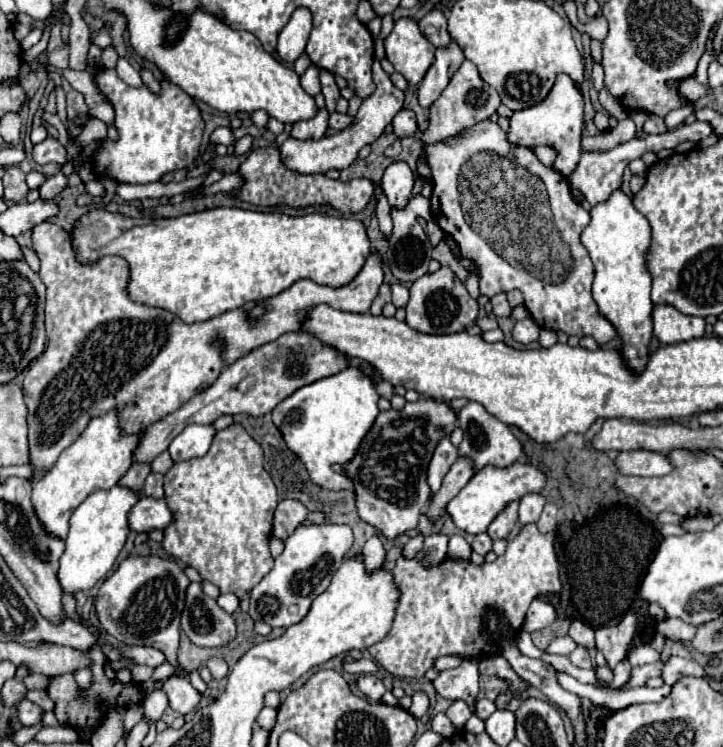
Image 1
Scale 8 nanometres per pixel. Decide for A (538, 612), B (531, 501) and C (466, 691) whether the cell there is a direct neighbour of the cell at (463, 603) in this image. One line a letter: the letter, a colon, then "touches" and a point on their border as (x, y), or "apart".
A: touches (526, 611)
B: touches (527, 523)
C: touches (472, 658)

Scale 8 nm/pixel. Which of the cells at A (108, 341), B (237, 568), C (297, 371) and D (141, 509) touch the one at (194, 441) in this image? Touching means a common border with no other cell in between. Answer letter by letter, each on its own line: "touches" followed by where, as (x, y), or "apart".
A: apart
B: touches (200, 456)
C: touches (185, 427)
D: apart

